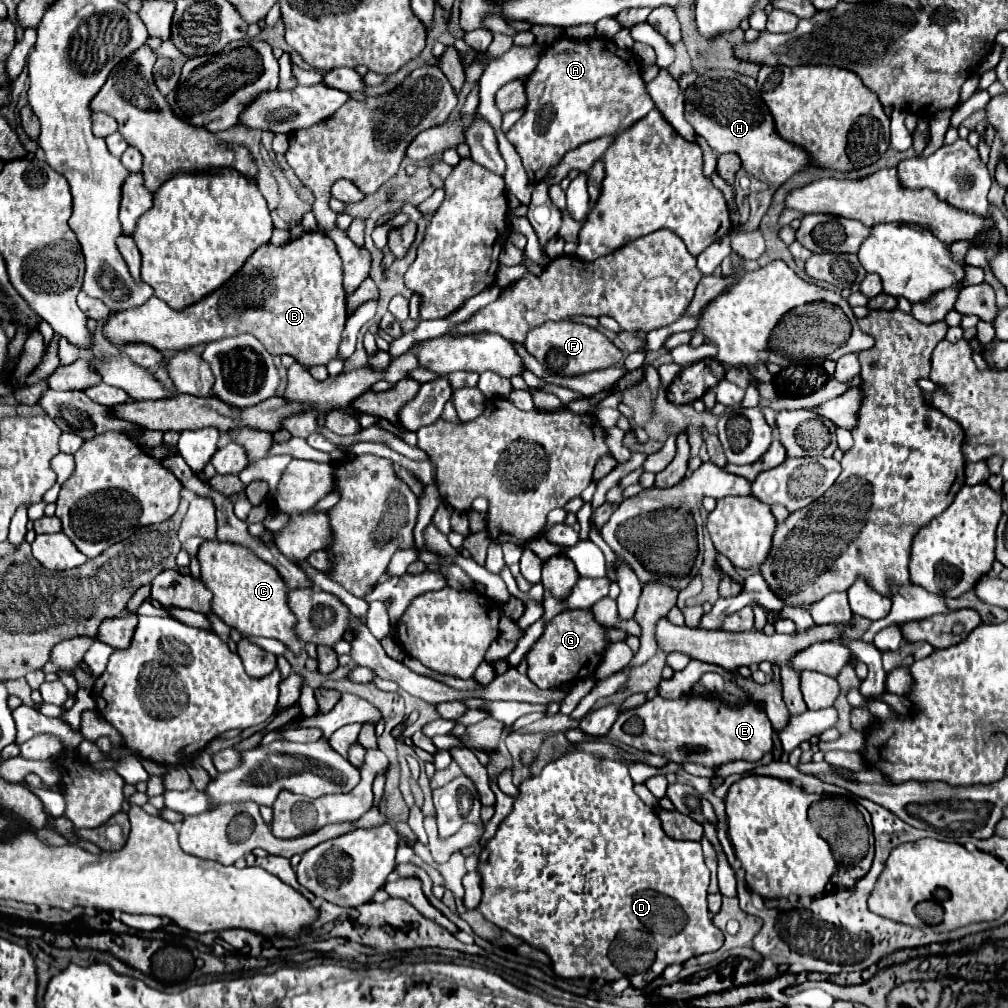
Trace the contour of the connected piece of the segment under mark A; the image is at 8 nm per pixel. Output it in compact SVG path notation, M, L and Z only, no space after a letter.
M598 37L584 43L572 39L556 41L524 85L528 105L520 121L506 133L506 139L518 151L532 185L542 181L570 149L602 135L620 133L654 109L636 57Z

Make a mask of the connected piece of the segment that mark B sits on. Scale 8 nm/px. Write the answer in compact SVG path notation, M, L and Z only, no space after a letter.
M304 233L284 247L268 243L256 249L240 273L208 299L184 311L174 311L158 297L152 297L136 309L108 315L104 337L118 349L128 343L144 343L166 353L250 333L268 353L292 355L298 363L312 367L326 365L338 353L346 319L342 259L336 245L322 233Z

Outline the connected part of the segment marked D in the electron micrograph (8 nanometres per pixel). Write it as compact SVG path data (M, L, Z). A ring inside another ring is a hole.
M582 751L570 753L562 759L546 765L538 777L530 777L520 785L520 795L514 801L512 813L500 823L496 835L486 843L486 847L480 855L478 871L482 873L482 891L484 891L482 901L478 905L480 913L496 927L500 927L516 937L522 937L534 949L544 951L552 961L554 973L560 977L566 977L566 979L588 977L588 979L604 979L610 983L614 979L612 965L616 965L616 969L620 969L620 973L624 973L626 977L644 975L646 981L652 981L658 975L662 975L662 971L668 965L682 965L690 957L718 951L724 943L724 933L712 923L712 915L710 915L708 903L706 903L710 871L704 863L700 843L676 841L676 839L668 837L660 825L656 811L652 807L644 805L632 787L634 787L634 781L630 779L626 765L610 761L610 759L598 761L590 753L582 753ZM626 933L634 933L634 943L622 943L620 949L612 951L612 961L610 961L610 957L608 957L610 945L618 939L618 935L626 935Z

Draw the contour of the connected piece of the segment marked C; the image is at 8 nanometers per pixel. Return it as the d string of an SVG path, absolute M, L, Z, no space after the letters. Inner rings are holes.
M204 541L198 549L198 561L202 565L200 577L214 593L212 613L216 617L242 635L278 639L288 645L294 655L300 655L302 641L296 635L296 615L288 607L288 587L272 565L242 545L220 541Z

